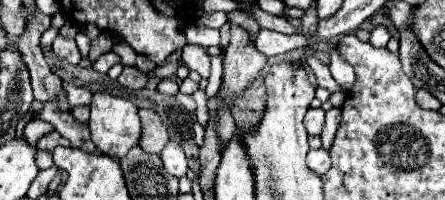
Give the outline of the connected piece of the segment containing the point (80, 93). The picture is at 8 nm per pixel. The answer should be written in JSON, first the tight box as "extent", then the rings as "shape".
{"extent":[62,82,92,110],"shape":[[[62,82],[64,90],[66,90],[66,100],[68,100],[68,110],[74,110],[74,106],[82,106],[92,100],[92,94],[86,88],[74,86],[72,82]]]}

